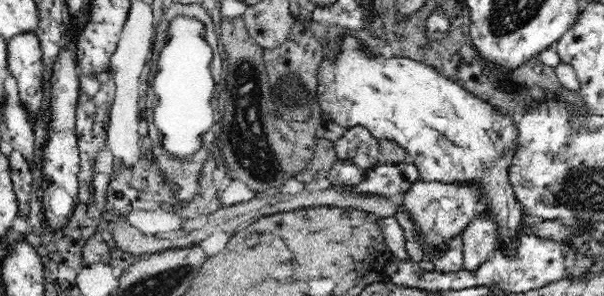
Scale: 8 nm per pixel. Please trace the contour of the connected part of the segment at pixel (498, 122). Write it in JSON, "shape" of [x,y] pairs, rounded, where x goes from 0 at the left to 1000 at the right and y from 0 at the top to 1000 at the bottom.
{"shape":[[[575,105],[571,118],[568,118],[568,132],[565,132],[565,179],[561,179],[558,193],[551,196],[545,193],[545,186],[536,189],[536,203],[531,220],[528,220],[526,253],[526,311],[522,321],[522,338],[531,365],[531,389],[538,409],[545,402],[555,409],[558,422],[565,422],[565,429],[570,429],[573,439],[581,426],[601,422],[611,436],[626,473],[642,470],[644,476],[652,476],[657,490],[667,497],[674,520],[687,534],[685,557],[694,574],[695,605],[700,611],[727,615],[730,622],[780,618],[780,611],[793,611],[796,632],[800,632],[800,652],[803,652],[800,672],[806,679],[806,706],[813,713],[813,733],[820,740],[820,747],[813,747],[813,753],[820,753],[820,767],[821,760],[829,767],[829,780],[826,780],[829,801],[826,801],[826,807],[833,814],[833,828],[836,828],[836,821],[846,828],[846,814],[849,814],[853,794],[869,787],[869,767],[876,767],[876,747],[881,750],[884,740],[873,733],[873,723],[869,723],[869,696],[863,689],[863,679],[858,679],[851,628],[844,611],[843,571],[846,571],[846,564],[843,564],[843,551],[839,551],[839,537],[836,537],[839,510],[846,510],[843,497],[849,497],[849,476],[856,476],[856,436],[846,422],[846,402],[826,389],[826,382],[816,368],[816,355],[813,355],[811,345],[786,328],[785,318],[772,307],[763,287],[732,260],[720,230],[700,216],[699,209],[667,193],[637,199],[637,193],[632,193],[631,186],[613,189],[608,166],[599,155],[598,139],[594,139],[591,125],[584,125],[583,105]]]}

